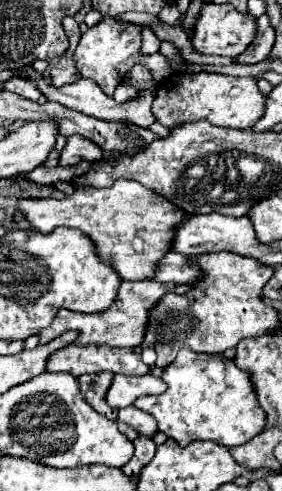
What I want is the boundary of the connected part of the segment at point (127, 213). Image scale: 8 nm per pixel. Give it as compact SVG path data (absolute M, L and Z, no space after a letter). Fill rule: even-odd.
M116 180L112 188L78 188L62 200L20 200L20 210L26 214L34 230L48 234L58 226L76 228L90 236L100 256L112 260L112 266L124 280L152 280L158 262L172 250L174 230L184 222L186 214L178 206L154 194L146 186L132 180Z

